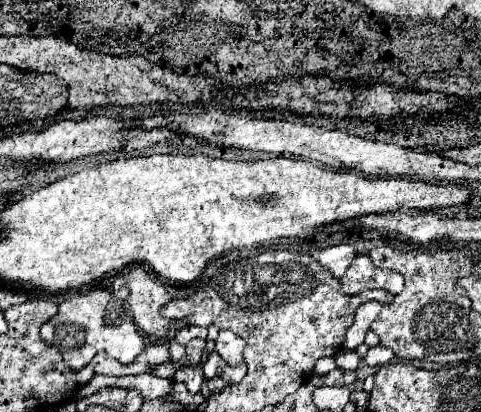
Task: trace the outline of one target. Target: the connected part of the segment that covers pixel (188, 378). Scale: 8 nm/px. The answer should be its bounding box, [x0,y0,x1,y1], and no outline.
[173,366,205,394]

